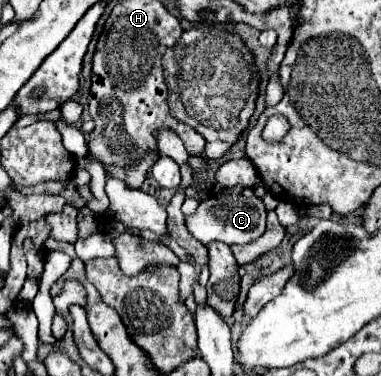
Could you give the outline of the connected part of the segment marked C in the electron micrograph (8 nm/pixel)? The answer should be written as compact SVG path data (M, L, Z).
M242 194L234 196L210 196L204 198L196 210L194 216L186 218L186 226L190 234L200 240L202 244L208 244L212 240L224 242L224 244L248 244L264 234L266 228L266 206L260 198L246 198Z

